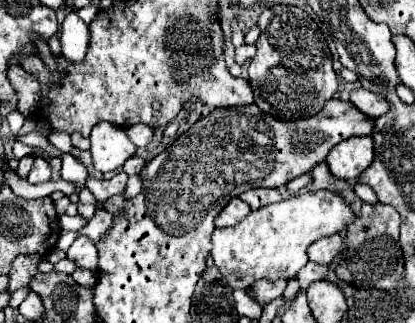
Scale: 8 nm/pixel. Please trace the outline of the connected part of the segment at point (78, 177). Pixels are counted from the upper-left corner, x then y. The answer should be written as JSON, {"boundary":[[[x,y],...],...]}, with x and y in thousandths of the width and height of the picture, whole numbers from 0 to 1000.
{"boundary":[[[149,477],[149,533],[145,539],[149,539],[154,557],[169,557],[188,576],[198,576],[212,551],[212,526],[183,489],[173,489],[169,477]]]}

